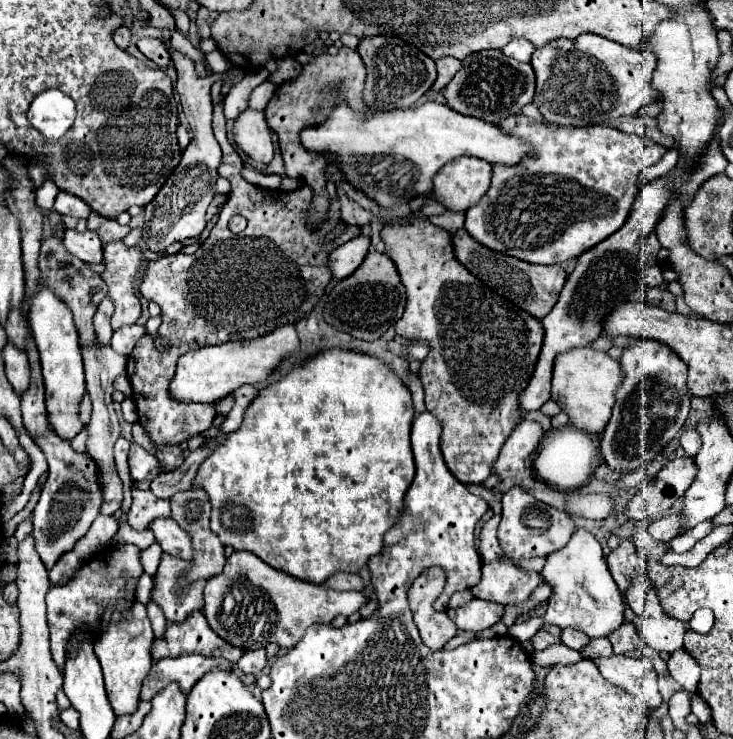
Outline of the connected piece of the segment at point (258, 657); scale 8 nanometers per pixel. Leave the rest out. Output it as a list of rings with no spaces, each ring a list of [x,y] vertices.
[[[256,649],[256,651],[244,651],[244,655],[238,661],[238,669],[242,673],[252,673],[258,675],[264,667],[266,667],[266,651],[264,649]]]

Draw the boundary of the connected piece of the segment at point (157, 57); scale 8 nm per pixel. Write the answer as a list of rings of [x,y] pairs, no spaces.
[[[144,37],[144,39],[140,39],[136,45],[138,45],[138,49],[140,49],[150,61],[154,61],[160,69],[166,69],[166,67],[168,67],[170,55],[168,55],[168,51],[164,49],[164,43],[162,43],[160,39]]]

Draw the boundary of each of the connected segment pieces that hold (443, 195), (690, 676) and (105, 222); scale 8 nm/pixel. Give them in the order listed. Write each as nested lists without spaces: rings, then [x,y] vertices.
[[[458,157],[434,175],[434,199],[448,211],[468,211],[488,191],[492,165],[476,157]]]
[[[678,649],[676,653],[670,655],[668,671],[680,683],[680,687],[696,691],[694,687],[698,685],[701,669],[695,659],[692,659],[688,653],[684,653],[684,649]]]
[[[90,213],[90,217],[86,221],[88,221],[88,229],[96,231],[104,245],[110,243],[110,241],[120,241],[130,233],[130,227],[122,227],[118,221],[106,219],[98,213]]]

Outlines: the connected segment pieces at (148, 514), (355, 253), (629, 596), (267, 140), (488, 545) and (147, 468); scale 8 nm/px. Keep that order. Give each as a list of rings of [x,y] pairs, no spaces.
[[[132,487],[132,509],[128,513],[128,523],[142,531],[158,517],[170,517],[170,505],[164,499],[158,499],[152,491],[142,491]]]
[[[358,235],[358,237],[350,239],[348,243],[340,245],[338,249],[334,249],[330,253],[330,271],[332,271],[334,279],[340,281],[340,279],[352,275],[354,269],[358,269],[360,263],[364,261],[368,247],[370,247],[370,237]]]
[[[636,577],[630,585],[630,589],[624,593],[626,603],[632,607],[632,611],[642,617],[644,613],[644,601],[646,601],[646,581],[642,577]]]
[[[250,107],[242,111],[234,121],[232,137],[234,137],[234,145],[256,163],[268,165],[272,161],[274,147],[264,111],[254,111]]]
[[[494,515],[492,519],[488,519],[480,531],[480,555],[484,561],[492,561],[498,557],[504,557],[502,547],[498,545],[498,523],[500,523],[500,515]]]
[[[132,443],[130,445],[130,453],[128,453],[128,463],[130,463],[130,477],[132,481],[140,483],[146,479],[146,475],[158,467],[158,459],[154,455],[150,455],[146,449],[142,449],[140,445]]]

